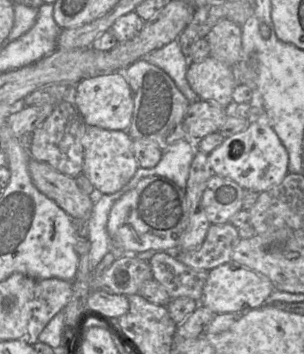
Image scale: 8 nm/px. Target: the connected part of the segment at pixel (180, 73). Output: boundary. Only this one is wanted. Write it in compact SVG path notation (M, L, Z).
M177 40L151 52L143 59L166 72L190 103L200 100L186 80L186 70L190 62L183 55Z

